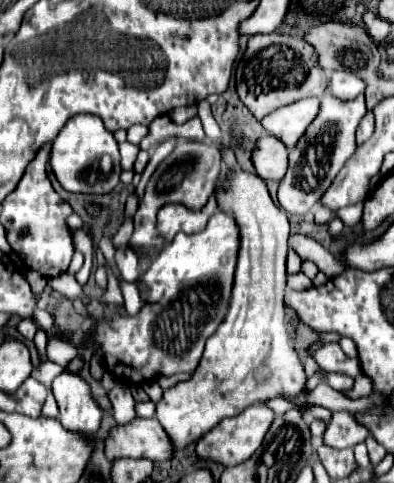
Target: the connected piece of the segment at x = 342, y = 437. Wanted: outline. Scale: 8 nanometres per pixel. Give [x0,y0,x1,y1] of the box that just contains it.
[325,411,369,449]

